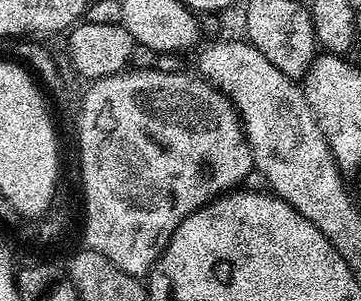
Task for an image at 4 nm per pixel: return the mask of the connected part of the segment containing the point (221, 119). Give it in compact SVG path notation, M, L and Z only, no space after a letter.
M127 69L118 72L117 75L109 75L103 79L93 80L82 99L82 112L78 115L78 155L82 158L82 191L86 194L86 243L89 250L100 253L112 261L124 273L139 277L149 276L162 251L168 245L172 233L196 209L200 209L213 199L243 186L242 183L249 177L250 171L255 170L254 158L250 152L250 146L246 140L246 134L242 131L242 121L238 118L237 111L230 104L230 98L223 95L217 87L207 83L201 77L193 74L181 75L178 71L162 71L163 69L151 69L149 71L135 71Z

